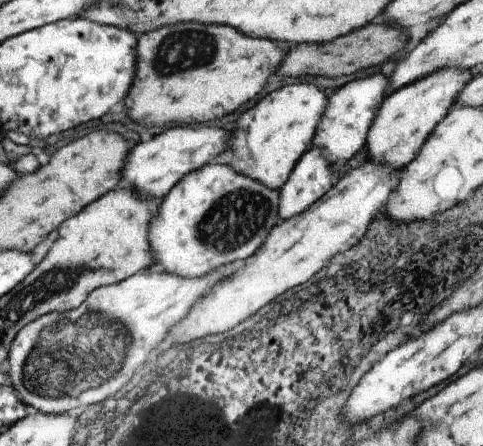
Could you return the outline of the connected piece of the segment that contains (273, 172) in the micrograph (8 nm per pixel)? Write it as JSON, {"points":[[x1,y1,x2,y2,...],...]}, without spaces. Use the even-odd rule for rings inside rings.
{"points":[[292,84,270,92,264,96,256,106,250,108,236,120,230,130,234,130,234,136,229,138,228,157,225,164,234,169,238,174,252,177,272,190,280,190,288,180,292,169,300,160,300,157,313,147,312,137,314,136,318,121,326,108,328,90,321,90,312,84]]}

